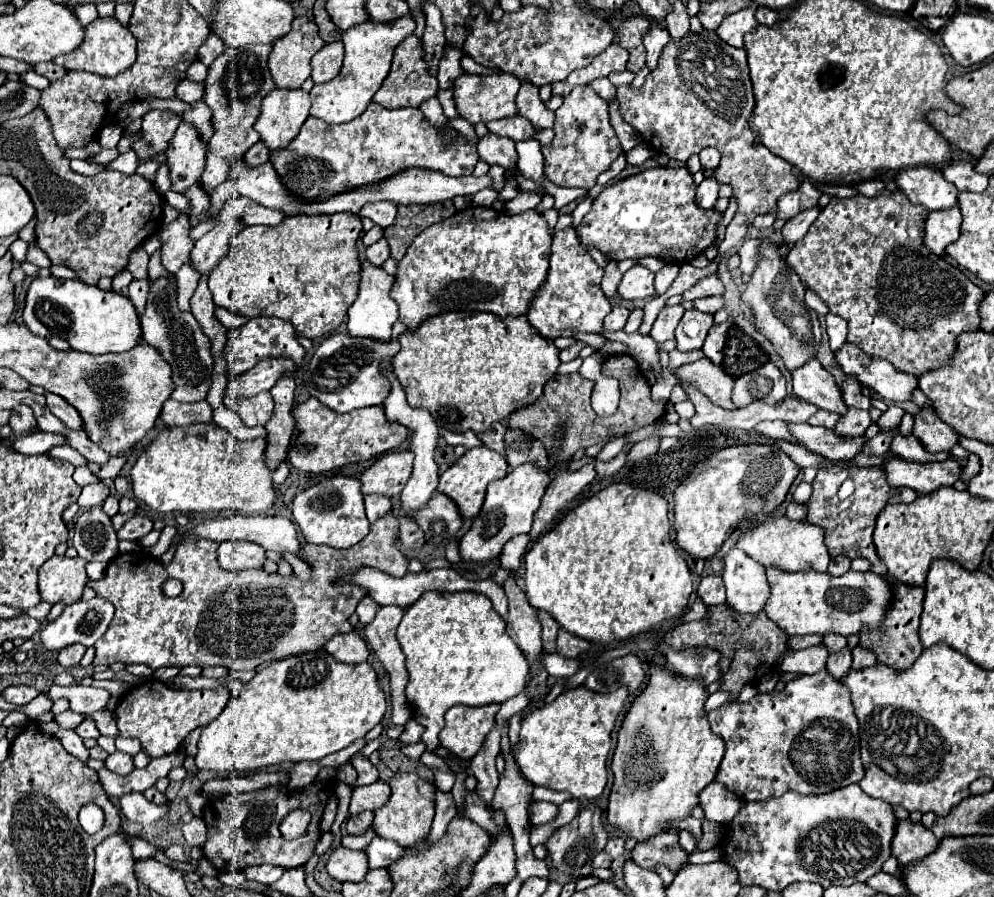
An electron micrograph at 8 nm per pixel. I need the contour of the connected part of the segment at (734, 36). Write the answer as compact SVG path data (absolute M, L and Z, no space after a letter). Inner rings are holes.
M751 3L747 7L747 11L739 11L737 15L727 17L727 21L723 21L717 29L719 39L723 39L725 43L729 43L733 47L743 47L743 37L747 33L753 33L757 27L757 21L753 17L755 9L757 9L757 5Z

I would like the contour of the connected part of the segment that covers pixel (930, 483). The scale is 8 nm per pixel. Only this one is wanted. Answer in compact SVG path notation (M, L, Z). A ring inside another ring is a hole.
M887 457L881 465L891 487L909 487L927 495L943 485L953 485L959 479L961 465L955 459L943 463L911 463L899 457Z

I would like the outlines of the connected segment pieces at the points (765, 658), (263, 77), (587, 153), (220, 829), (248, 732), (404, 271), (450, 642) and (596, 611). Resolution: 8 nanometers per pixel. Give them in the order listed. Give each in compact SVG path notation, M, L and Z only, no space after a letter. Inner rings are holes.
M723 603L723 605L707 607L707 617L705 619L681 623L675 629L667 631L665 637L663 637L663 643L671 645L675 651L683 651L687 647L711 647L711 649L719 651L719 655L721 655L721 659L717 663L717 667L719 667L719 681L721 681L719 691L727 691L729 693L729 703L735 703L735 701L739 701L739 693L741 693L741 689L745 685L755 685L763 675L767 675L771 671L777 673L777 675L783 675L783 671L779 671L777 663L779 663L779 657L783 653L789 653L787 639L789 637L779 627L775 627L775 623L771 623L771 619L765 615L765 611L759 611L759 613L739 613L729 603Z
M247 45L247 47L227 49L209 67L203 101L209 105L213 113L211 117L213 135L209 139L207 167L201 175L201 183L207 193L213 193L213 189L227 179L231 169L229 159L237 159L237 161L243 159L245 151L259 141L259 133L253 129L253 125L261 113L263 99L275 87L267 67L269 53L271 53L271 45Z
M577 85L555 111L555 139L551 145L543 147L545 177L559 187L591 189L597 175L609 169L619 153L621 145L609 123L607 101L603 101L591 85Z
M333 781L321 783L321 785L307 785L301 791L293 793L281 793L279 787L269 787L253 793L237 793L237 795L227 795L225 801L213 801L209 805L209 813L215 817L209 829L209 839L203 845L203 855L213 863L213 867L223 873L223 871L243 871L253 865L277 865L283 869L291 867L301 867L307 863L307 859L315 853L315 845L321 837L319 821L325 809L327 799L331 797ZM295 809L305 809L311 813L311 823L307 827L307 833L301 835L299 839L287 841L279 833L281 821Z
M313 651L293 655L281 661L271 663L261 669L249 683L243 683L235 677L207 679L207 677L175 677L171 687L181 689L217 689L225 685L231 693L229 703L221 711L221 715L211 721L199 739L199 751L195 755L195 765L199 771L215 771L229 774L232 771L254 772L279 763L299 763L299 761L315 761L325 755L337 753L349 747L353 741L365 737L385 713L385 695L379 689L377 675L369 663L345 665L339 663L331 653Z
M471 205L445 221L433 223L415 237L405 257L397 263L391 299L399 307L399 321L403 321L409 331L415 331L429 317L449 311L487 311L495 313L501 319L509 315L525 315L531 295L543 285L543 279L547 275L551 241L553 239L549 225L545 217L535 209L519 215L509 215L495 211L493 207Z
M429 591L423 593L411 607L405 609L405 615L397 627L399 645L407 657L407 701L413 707L413 717L425 727L423 743L427 749L439 747L439 731L443 729L443 715L455 705L481 707L489 703L505 703L513 695L525 691L529 663L523 659L523 653L505 631L505 621L491 607L491 601L479 593L443 593Z
M615 483L579 507L575 507L555 529L539 537L525 553L525 593L537 611L547 611L563 629L603 647L615 647L627 639L685 613L693 583L689 567L679 549L669 543L667 501L647 489Z

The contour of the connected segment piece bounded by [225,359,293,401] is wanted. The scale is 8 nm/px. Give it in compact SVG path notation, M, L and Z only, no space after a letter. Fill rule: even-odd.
M263 359L253 369L231 377L225 395L235 401L259 395L261 391L269 391L285 371L293 371L289 359Z

